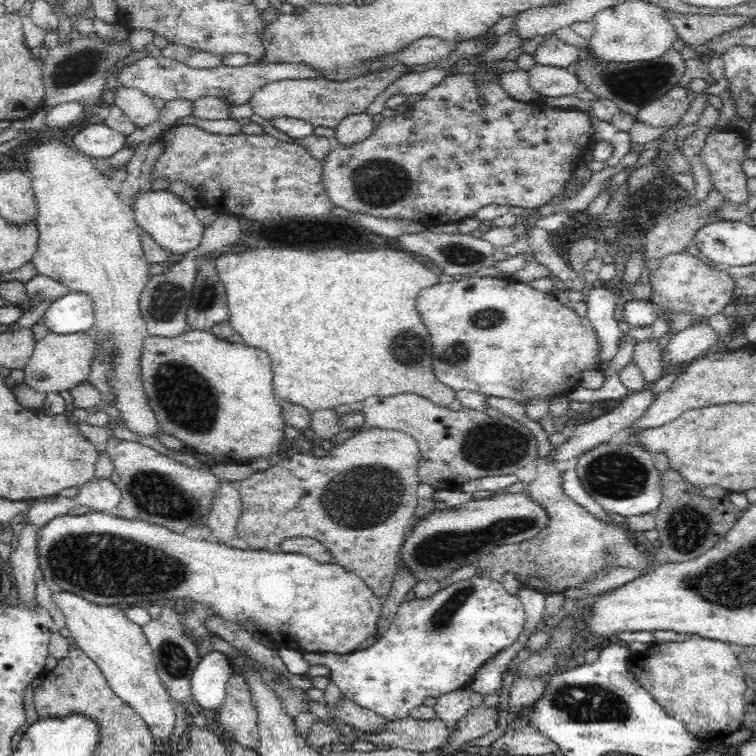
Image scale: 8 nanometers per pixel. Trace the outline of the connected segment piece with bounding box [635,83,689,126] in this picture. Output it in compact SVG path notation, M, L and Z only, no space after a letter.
M681 83L658 100L640 108L636 112L635 120L650 126L677 124L686 113L688 106L685 85Z

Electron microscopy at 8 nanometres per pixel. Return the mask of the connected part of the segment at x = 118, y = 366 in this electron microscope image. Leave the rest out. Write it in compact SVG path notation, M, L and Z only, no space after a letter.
M49 142L33 147L26 157L27 168L32 176L35 214L39 228L39 241L31 262L37 274L45 274L65 284L69 291L82 293L90 299L94 315L90 331L96 345L95 359L100 361L98 365L105 368L103 380L109 389L108 403L118 409L119 420L128 432L142 438L157 439L158 434L164 434L164 431L160 428L156 413L152 411L148 392L142 381L144 341L151 334L139 309L149 265L139 239L139 224L134 221L132 209L123 201L110 180L104 178L97 162L89 156L60 142Z

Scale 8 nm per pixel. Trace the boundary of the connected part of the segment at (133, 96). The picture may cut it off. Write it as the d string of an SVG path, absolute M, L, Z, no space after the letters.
M118 86L115 92L115 105L121 108L132 123L132 132L144 130L152 124L159 113L152 98L138 89Z

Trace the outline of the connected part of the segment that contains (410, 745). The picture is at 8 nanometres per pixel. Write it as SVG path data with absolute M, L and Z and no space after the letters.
M408 716L390 721L380 734L364 733L361 738L371 741L374 745L384 742L389 746L428 752L446 745L456 729L457 722L450 726L438 717L435 720L421 720Z

